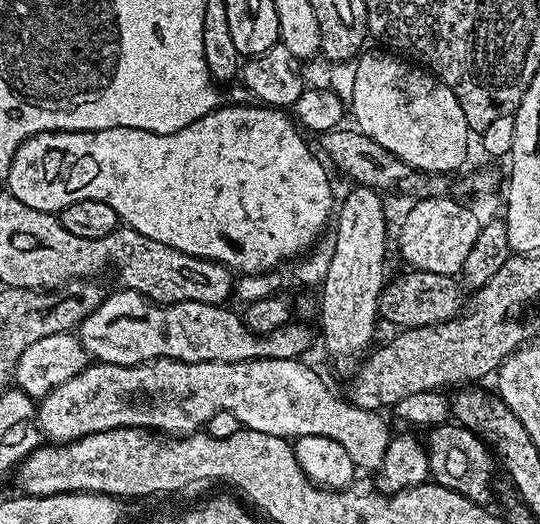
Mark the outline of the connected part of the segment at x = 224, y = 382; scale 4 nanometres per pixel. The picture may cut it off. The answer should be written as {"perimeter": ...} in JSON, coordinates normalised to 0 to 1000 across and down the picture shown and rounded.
{"perimeter":[[[278,687],[274,695],[217,698],[215,695],[163,693],[146,714],[98,742],[69,771],[72,823],[89,842],[124,847],[165,828],[211,817],[269,817],[317,836],[350,832],[370,823],[404,786],[439,790],[444,811],[483,828],[526,836],[593,832],[617,836],[646,859],[659,895],[698,897],[728,830],[702,786],[663,779],[613,750],[613,740],[574,702],[552,687],[456,687],[454,691],[335,691],[333,687]]]}

